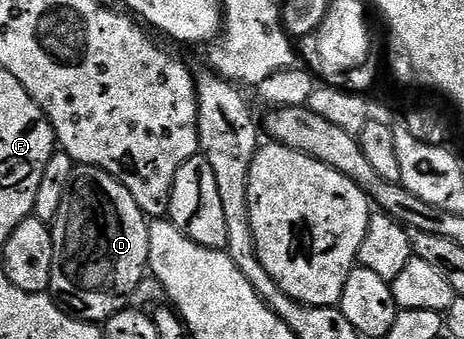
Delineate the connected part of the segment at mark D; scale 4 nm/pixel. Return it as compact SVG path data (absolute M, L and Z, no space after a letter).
M77 165L63 191L63 203L51 223L53 258L51 279L47 290L53 302L81 321L104 323L126 308L129 296L147 277L149 264L149 221L143 210L131 199L131 191L123 187L111 174L93 165Z

